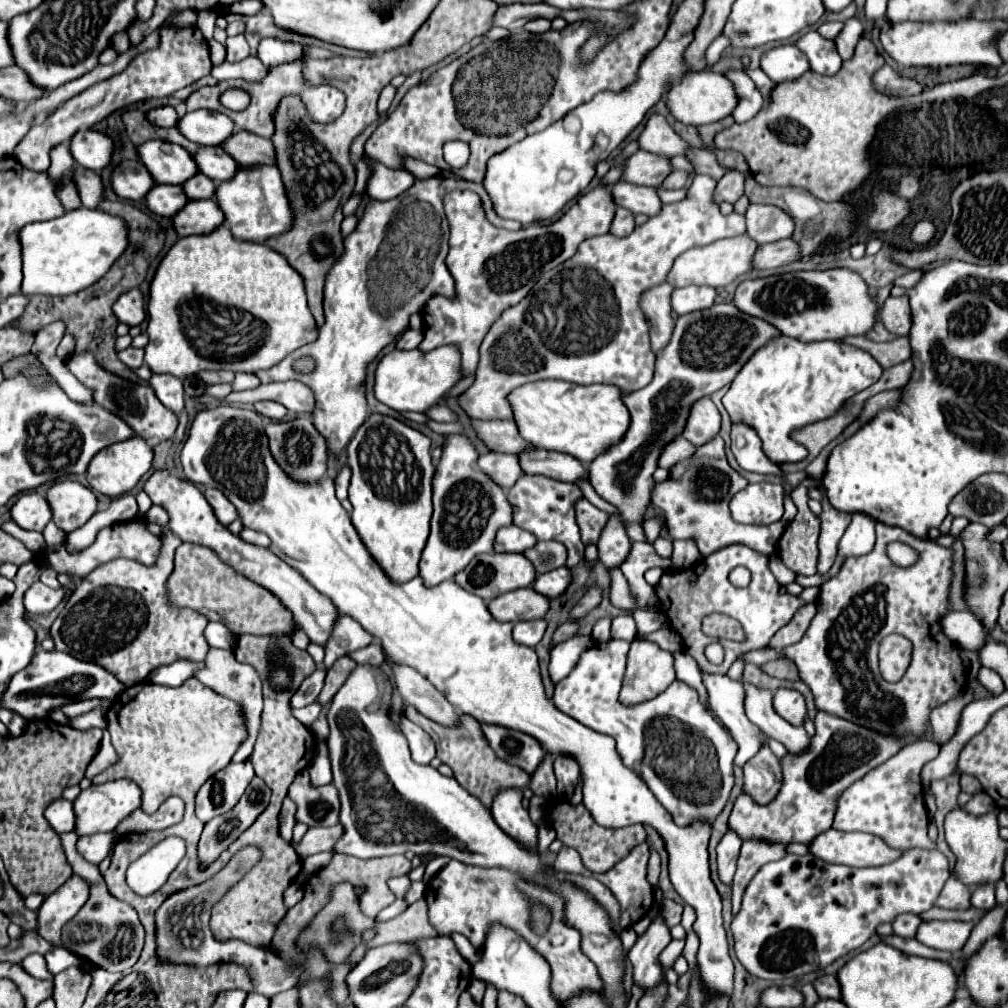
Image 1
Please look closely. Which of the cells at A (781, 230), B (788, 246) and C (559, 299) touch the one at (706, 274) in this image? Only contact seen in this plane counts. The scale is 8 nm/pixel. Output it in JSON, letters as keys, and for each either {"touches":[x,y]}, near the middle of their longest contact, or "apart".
{"A":{"touches":[752,238]},"B":{"touches":[753,258]},"C":{"touches":[698,246]}}

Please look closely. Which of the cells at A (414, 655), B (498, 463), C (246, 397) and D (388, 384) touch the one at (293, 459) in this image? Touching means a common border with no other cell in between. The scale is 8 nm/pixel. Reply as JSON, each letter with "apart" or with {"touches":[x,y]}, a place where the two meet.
{"A":{"touches":[281,466]},"B":"apart","C":{"touches":[302,414]},"D":"apart"}

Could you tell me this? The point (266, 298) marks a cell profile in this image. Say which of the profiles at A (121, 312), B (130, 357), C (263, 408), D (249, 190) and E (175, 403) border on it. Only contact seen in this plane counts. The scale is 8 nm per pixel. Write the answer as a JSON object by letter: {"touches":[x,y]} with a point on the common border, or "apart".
{"A":{"touches":[145,308]},"B":{"touches":[143,356]},"C":"apart","D":{"touches":[240,239]},"E":{"touches":[169,374]}}

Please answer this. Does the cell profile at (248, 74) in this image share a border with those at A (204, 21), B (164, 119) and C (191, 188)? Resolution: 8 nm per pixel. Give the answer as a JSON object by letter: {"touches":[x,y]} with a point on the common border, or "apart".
{"A":"apart","B":"apart","C":"apart"}

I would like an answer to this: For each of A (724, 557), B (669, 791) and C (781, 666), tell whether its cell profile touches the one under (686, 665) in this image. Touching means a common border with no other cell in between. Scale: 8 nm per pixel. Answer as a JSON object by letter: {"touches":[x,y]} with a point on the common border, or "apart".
{"A":{"touches":[694,659]},"B":{"touches":[698,695]},"C":"apart"}

